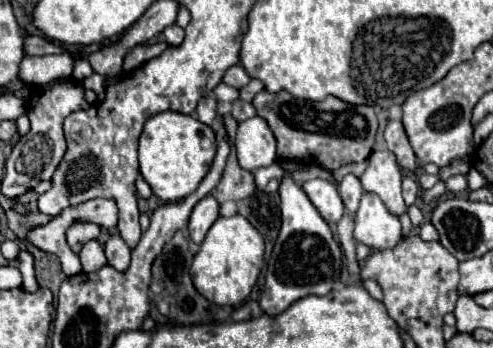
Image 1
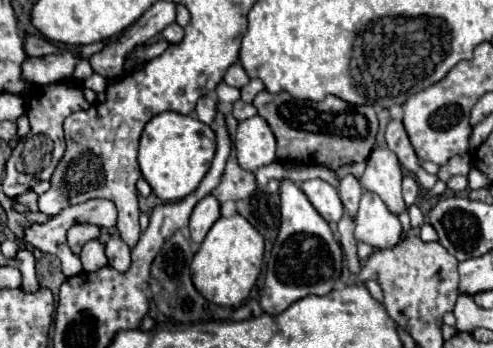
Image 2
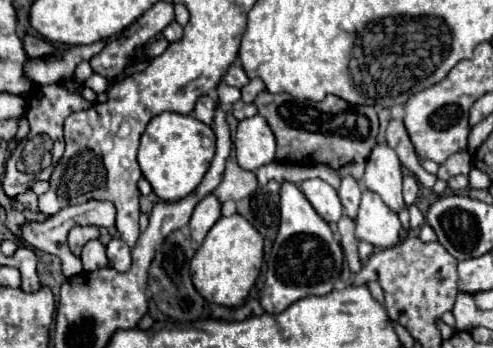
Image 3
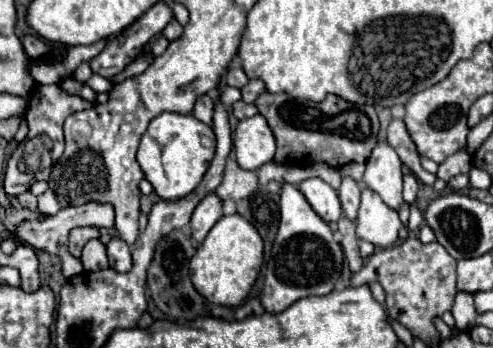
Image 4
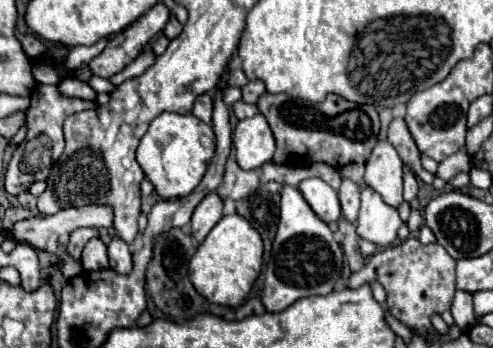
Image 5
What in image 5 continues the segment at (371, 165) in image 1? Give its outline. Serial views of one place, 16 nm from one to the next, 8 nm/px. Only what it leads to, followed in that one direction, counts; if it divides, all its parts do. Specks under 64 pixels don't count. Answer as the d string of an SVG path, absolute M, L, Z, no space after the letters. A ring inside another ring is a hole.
M378 142L366 162L364 184L376 190L392 208L402 204L402 166L398 152L388 142Z

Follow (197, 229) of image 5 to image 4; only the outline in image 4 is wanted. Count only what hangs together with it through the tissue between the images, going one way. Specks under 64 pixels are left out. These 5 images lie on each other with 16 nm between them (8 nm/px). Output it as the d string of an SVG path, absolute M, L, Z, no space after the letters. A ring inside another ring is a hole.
M208 194L206 198L200 200L200 204L194 208L192 220L190 220L190 230L192 238L196 242L202 242L210 228L222 218L222 202L216 200L216 194Z

